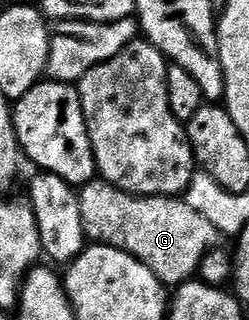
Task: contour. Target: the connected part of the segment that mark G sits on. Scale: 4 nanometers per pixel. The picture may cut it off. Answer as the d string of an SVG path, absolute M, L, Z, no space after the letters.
M95 179L77 190L80 203L80 219L84 223L84 231L91 242L116 247L128 255L132 255L144 267L148 267L159 281L166 287L177 287L193 278L198 272L200 263L208 249L219 248L220 234L200 212L194 211L185 199L178 197L138 197L134 193L126 193L117 189L107 181Z

